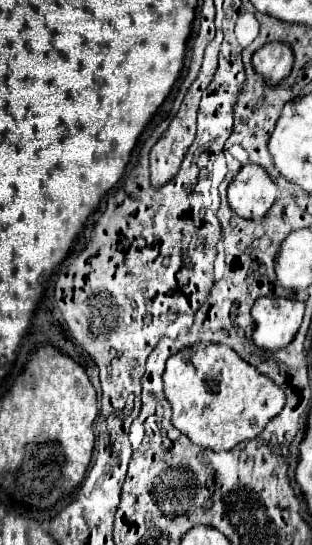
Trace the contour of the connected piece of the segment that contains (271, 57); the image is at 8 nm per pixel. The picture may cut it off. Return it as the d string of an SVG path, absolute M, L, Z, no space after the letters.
M288 42L266 44L258 48L256 54L252 56L252 64L256 72L262 74L264 80L270 82L270 86L280 84L286 78L286 74L290 74L292 62L294 62L294 56Z

